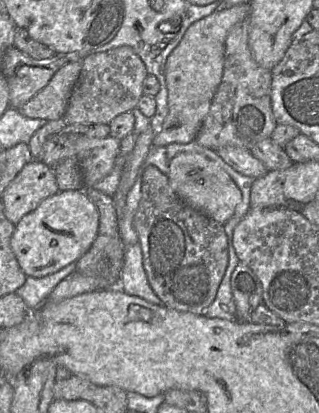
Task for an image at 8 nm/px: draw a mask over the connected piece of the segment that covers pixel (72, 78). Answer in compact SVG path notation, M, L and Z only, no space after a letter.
M70 58L49 83L18 111L29 118L58 120L64 116L68 100L81 70L82 59Z

